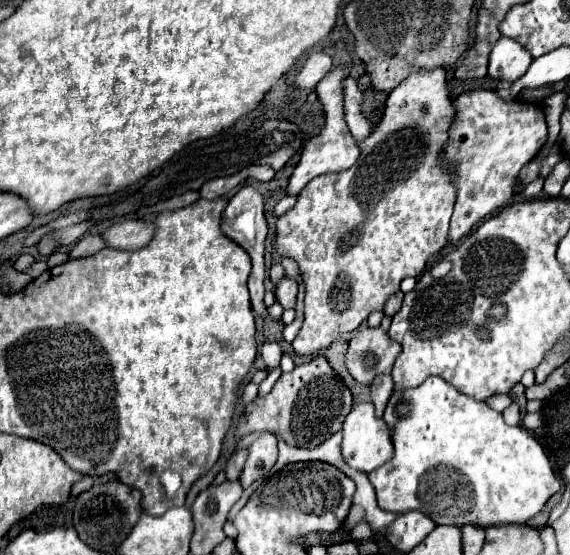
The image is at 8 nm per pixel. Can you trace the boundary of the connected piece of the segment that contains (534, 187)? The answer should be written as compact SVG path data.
M538 177L538 179L529 183L521 192L522 197L526 199L534 199L542 195L544 185L544 179Z

